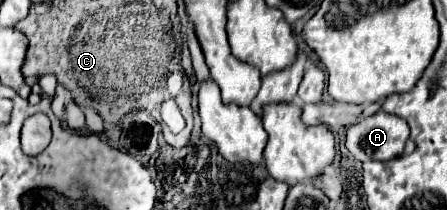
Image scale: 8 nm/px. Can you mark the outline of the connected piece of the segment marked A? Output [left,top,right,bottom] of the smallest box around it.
[347,111,409,161]

